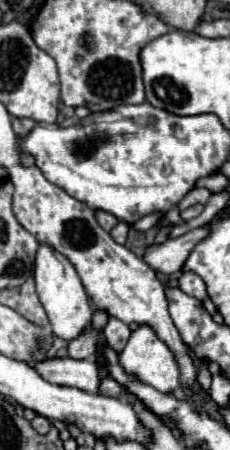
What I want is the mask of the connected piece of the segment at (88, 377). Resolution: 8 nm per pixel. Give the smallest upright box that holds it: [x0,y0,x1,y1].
[36,356,100,392]

